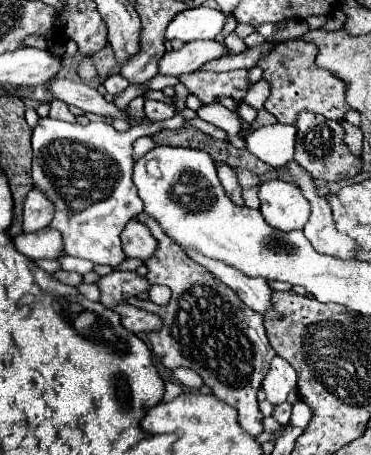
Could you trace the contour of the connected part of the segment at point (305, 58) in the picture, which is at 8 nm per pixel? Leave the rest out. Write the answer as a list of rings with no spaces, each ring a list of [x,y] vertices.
[[[286,41],[286,43],[278,43],[268,53],[268,57],[260,59],[258,67],[262,67],[262,71],[264,71],[262,79],[270,85],[270,97],[266,99],[264,109],[268,113],[272,113],[278,119],[278,123],[296,125],[298,113],[302,113],[302,111],[320,113],[320,115],[326,115],[328,119],[342,121],[344,115],[352,109],[346,101],[348,85],[340,77],[318,67],[314,63],[316,55],[318,55],[318,47],[314,43]]]

